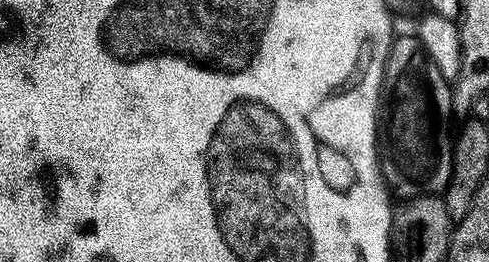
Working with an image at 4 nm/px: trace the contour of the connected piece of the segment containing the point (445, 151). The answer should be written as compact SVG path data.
M394 36L381 80L377 152L382 178L401 199L437 195L444 190L453 166L451 129L449 133L449 117L453 116L450 82L425 54L418 38Z

